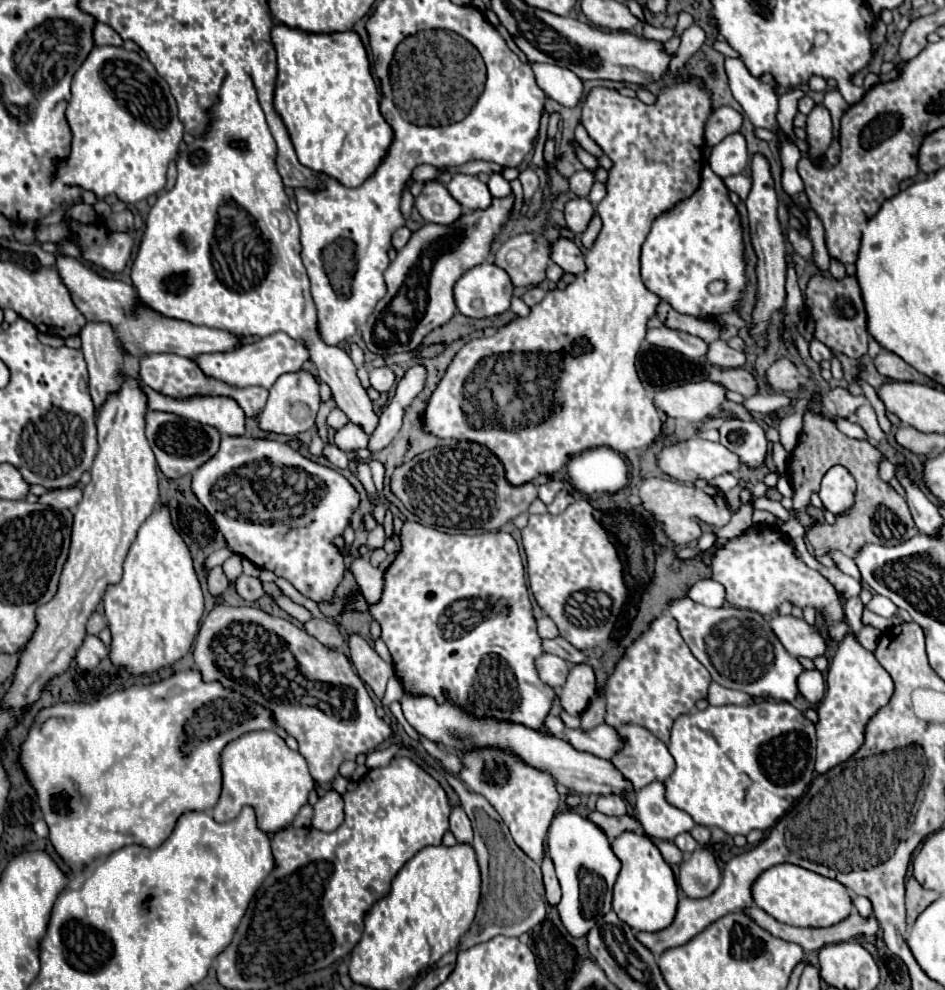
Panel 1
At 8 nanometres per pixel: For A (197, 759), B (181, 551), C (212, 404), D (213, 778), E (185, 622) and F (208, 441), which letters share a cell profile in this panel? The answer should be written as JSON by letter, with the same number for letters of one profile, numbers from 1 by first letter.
{"A":1,"B":2,"C":3,"D":1,"E":2,"F":4}

